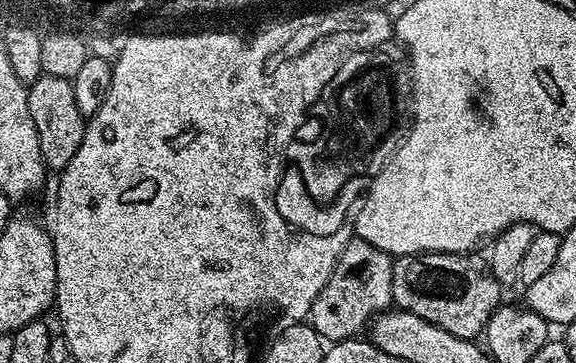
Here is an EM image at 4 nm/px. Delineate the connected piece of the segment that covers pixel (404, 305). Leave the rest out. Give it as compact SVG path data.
M401 254L392 263L392 300L399 309L430 320L450 336L479 339L487 331L488 318L501 305L502 287L488 266L487 257L463 254Z

